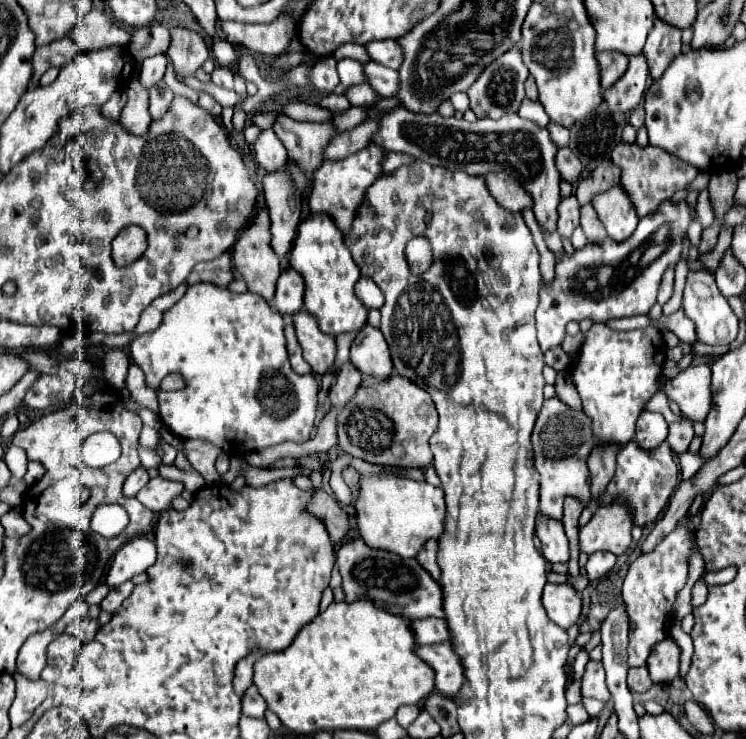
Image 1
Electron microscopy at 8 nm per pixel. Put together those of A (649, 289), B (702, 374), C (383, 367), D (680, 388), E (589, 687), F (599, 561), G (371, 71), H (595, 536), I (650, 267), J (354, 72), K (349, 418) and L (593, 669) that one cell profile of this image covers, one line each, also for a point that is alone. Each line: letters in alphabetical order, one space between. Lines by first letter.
A I
B D
C
E L
F
G
H
J
K

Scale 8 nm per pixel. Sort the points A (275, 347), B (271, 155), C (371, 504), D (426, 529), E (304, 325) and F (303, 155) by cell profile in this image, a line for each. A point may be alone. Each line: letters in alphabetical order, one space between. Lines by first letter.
A
B
C D
E
F

